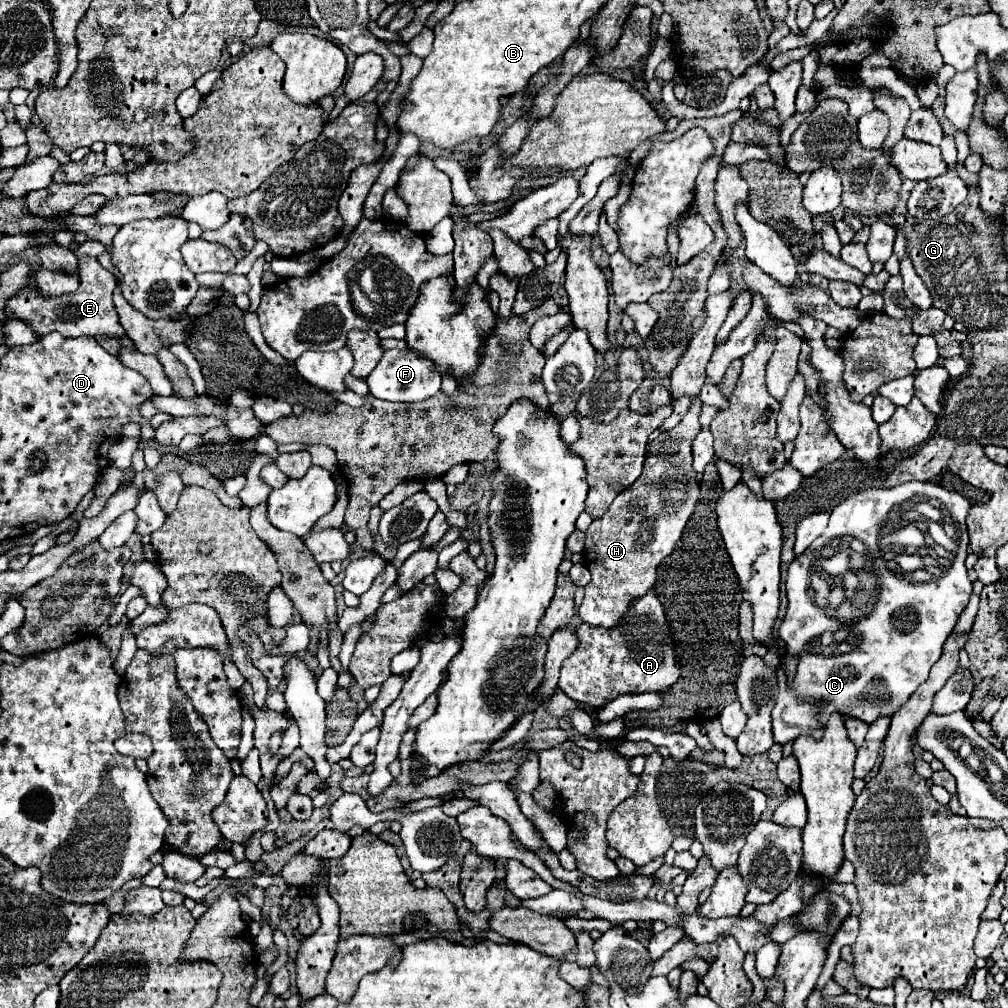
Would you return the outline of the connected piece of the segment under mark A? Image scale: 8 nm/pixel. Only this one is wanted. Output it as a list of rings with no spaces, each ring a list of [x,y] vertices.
[[[647,590],[643,596],[631,600],[615,628],[581,624],[577,636],[579,648],[565,660],[559,678],[559,688],[575,702],[603,708],[621,694],[663,692],[681,676],[675,656],[675,636],[671,636],[671,626],[667,632],[667,614],[655,590]]]

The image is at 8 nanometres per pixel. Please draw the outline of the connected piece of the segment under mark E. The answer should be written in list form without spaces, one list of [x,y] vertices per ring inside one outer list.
[[[93,256],[79,258],[79,274],[81,274],[79,288],[63,296],[45,298],[43,292],[35,286],[23,288],[19,296],[13,296],[11,300],[7,300],[7,314],[17,320],[27,322],[33,328],[33,332],[39,336],[49,334],[49,332],[59,332],[63,336],[81,336],[81,334],[121,336],[123,328],[119,328],[119,316],[111,300],[111,294],[117,286],[115,276],[111,276],[111,272],[105,270]]]

